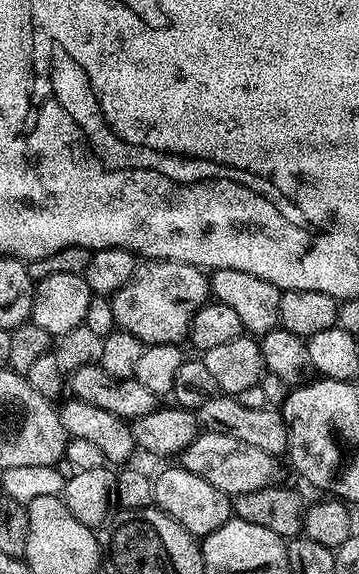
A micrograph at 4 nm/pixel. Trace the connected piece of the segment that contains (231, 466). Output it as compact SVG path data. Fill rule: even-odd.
M203 431L180 457L181 467L192 474L200 474L204 482L212 482L216 490L231 498L271 487L277 481L274 479L278 476L278 463L275 457L269 456L264 450L248 446L248 442L240 442L240 438L232 438L226 432Z

